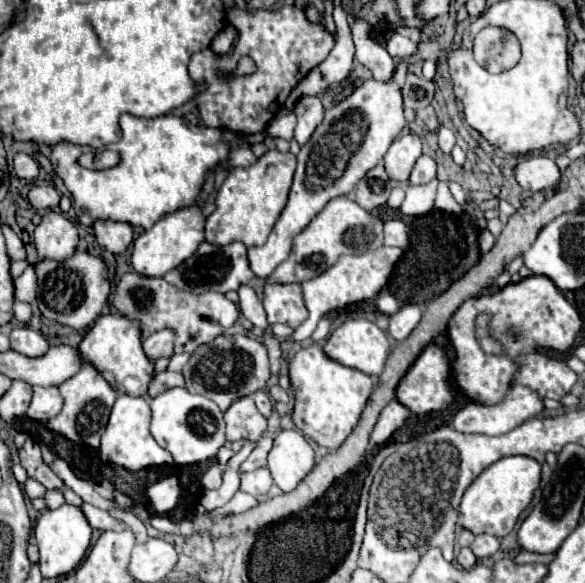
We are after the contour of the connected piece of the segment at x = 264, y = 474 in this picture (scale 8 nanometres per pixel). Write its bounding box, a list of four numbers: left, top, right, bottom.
[240,467,272,497]

